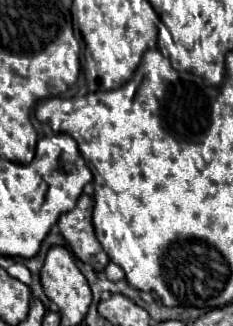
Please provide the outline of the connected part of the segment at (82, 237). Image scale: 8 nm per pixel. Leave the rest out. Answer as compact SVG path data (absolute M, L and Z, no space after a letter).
M82 195L76 207L58 219L58 227L62 237L68 241L72 253L82 263L90 263L94 271L104 271L110 259L96 239L92 225L92 209L94 209L92 197Z

